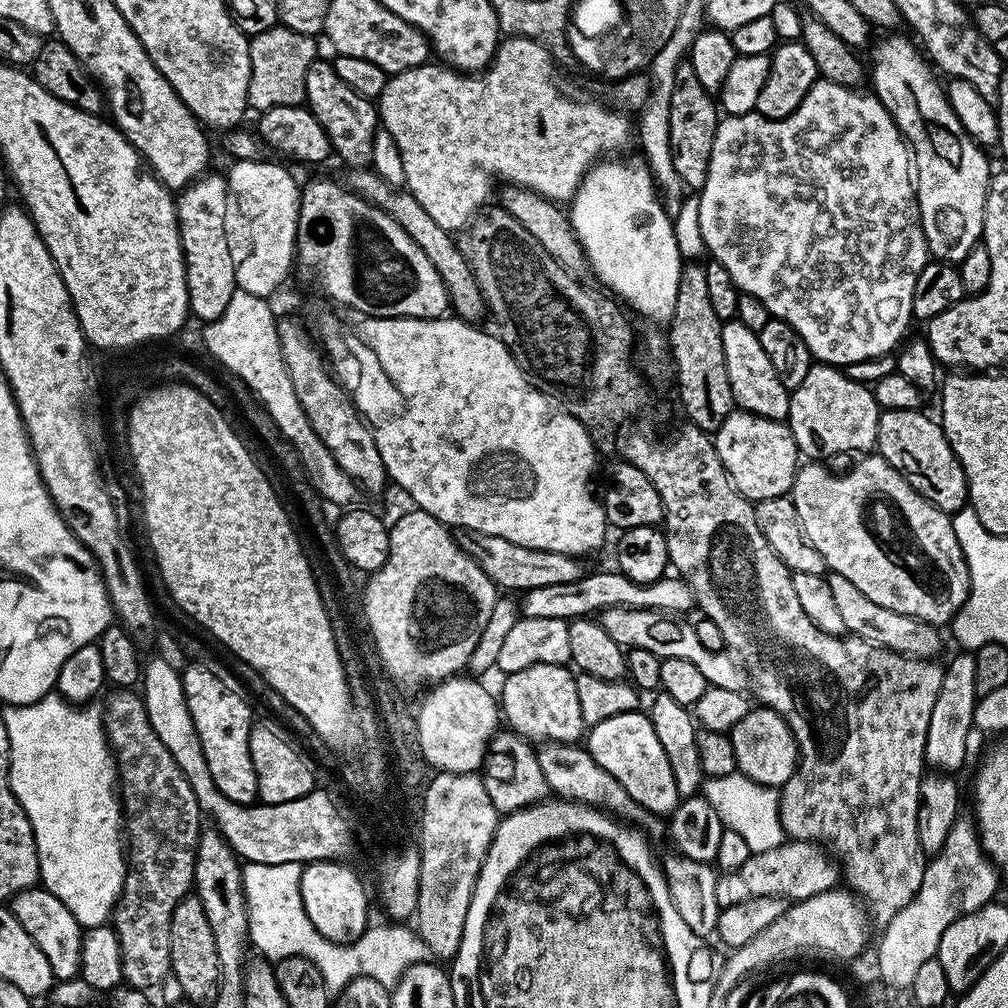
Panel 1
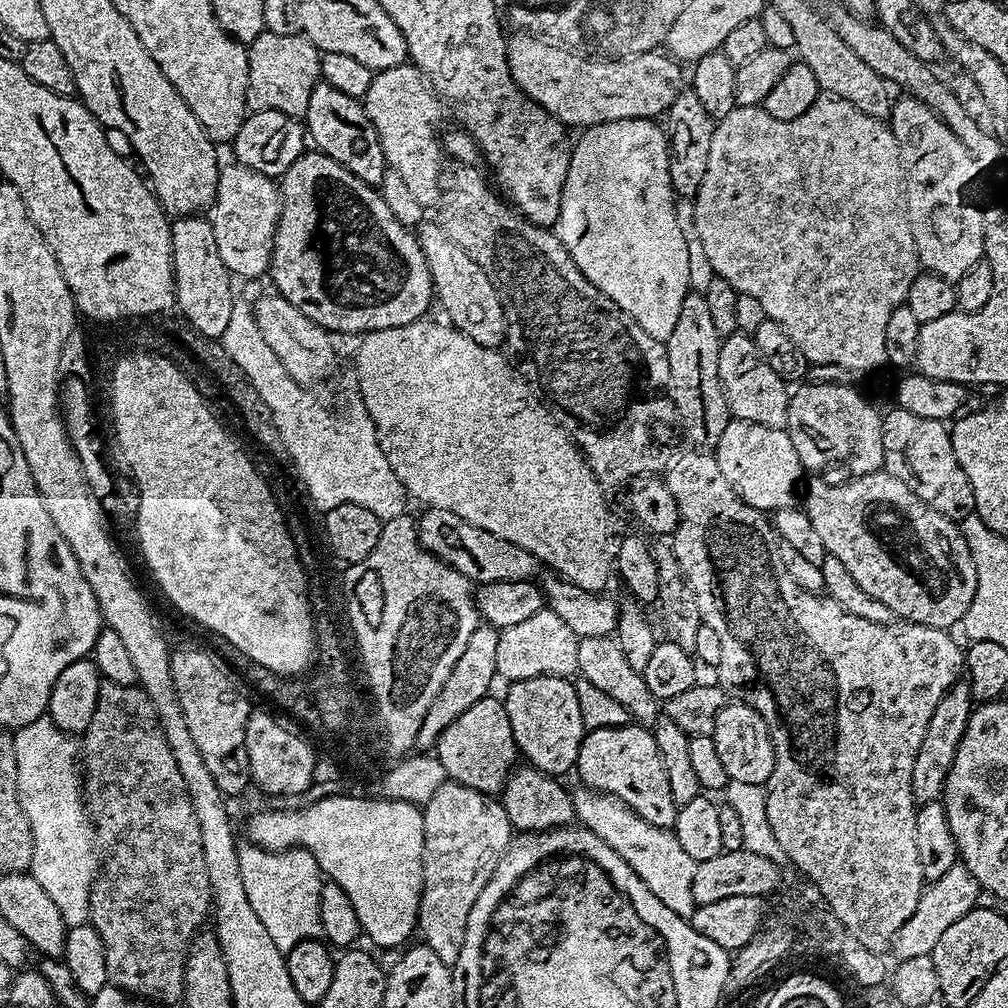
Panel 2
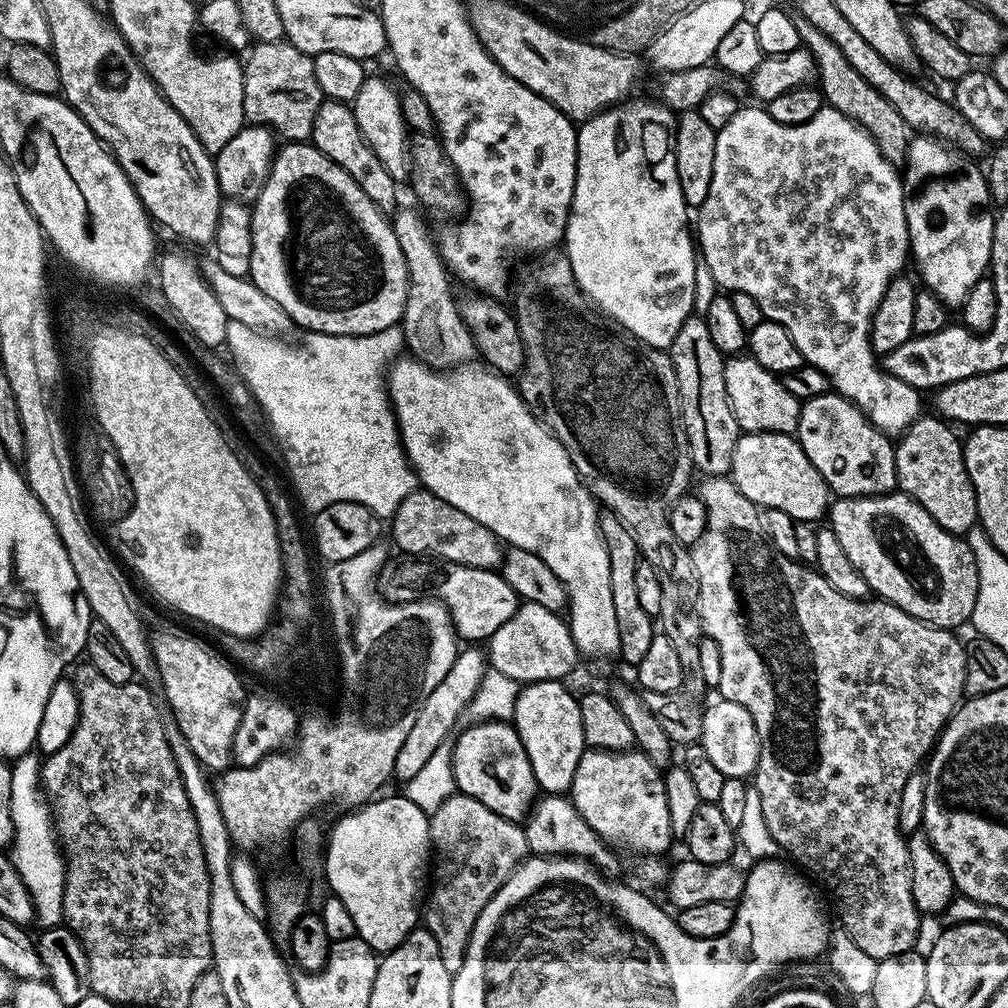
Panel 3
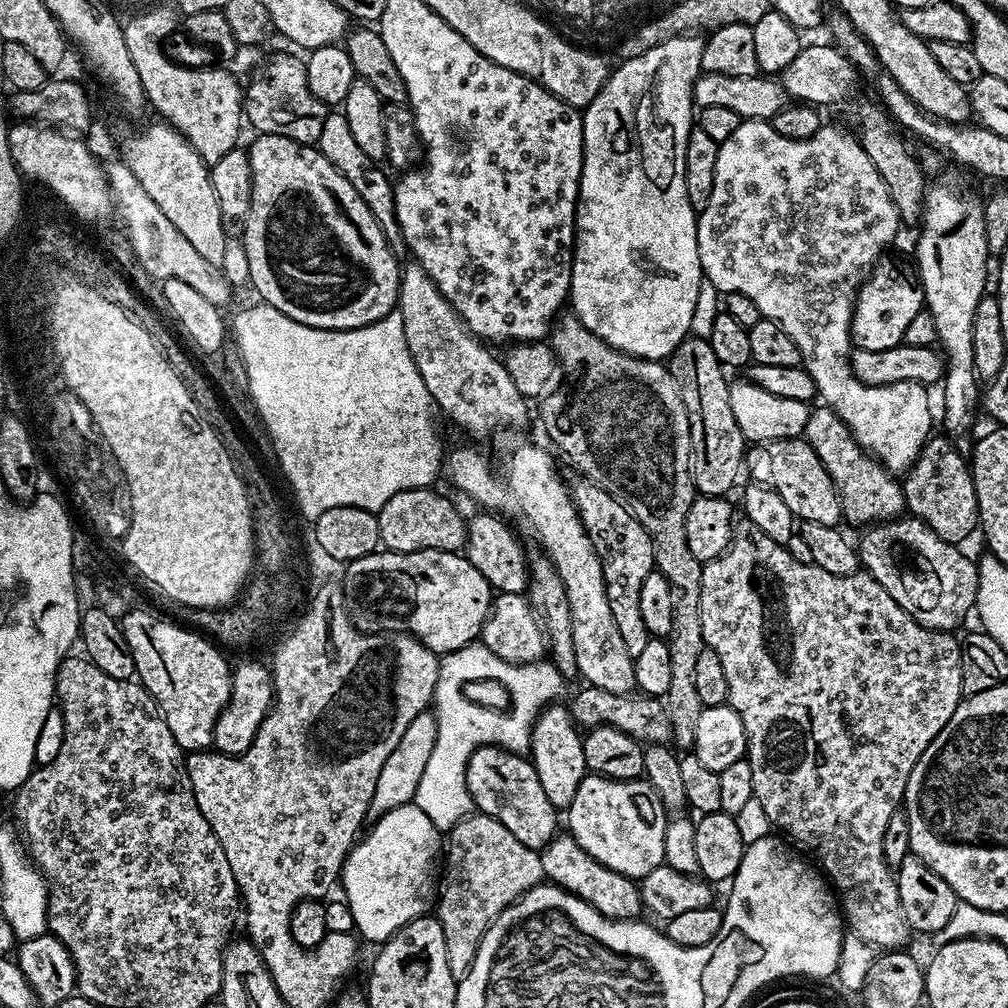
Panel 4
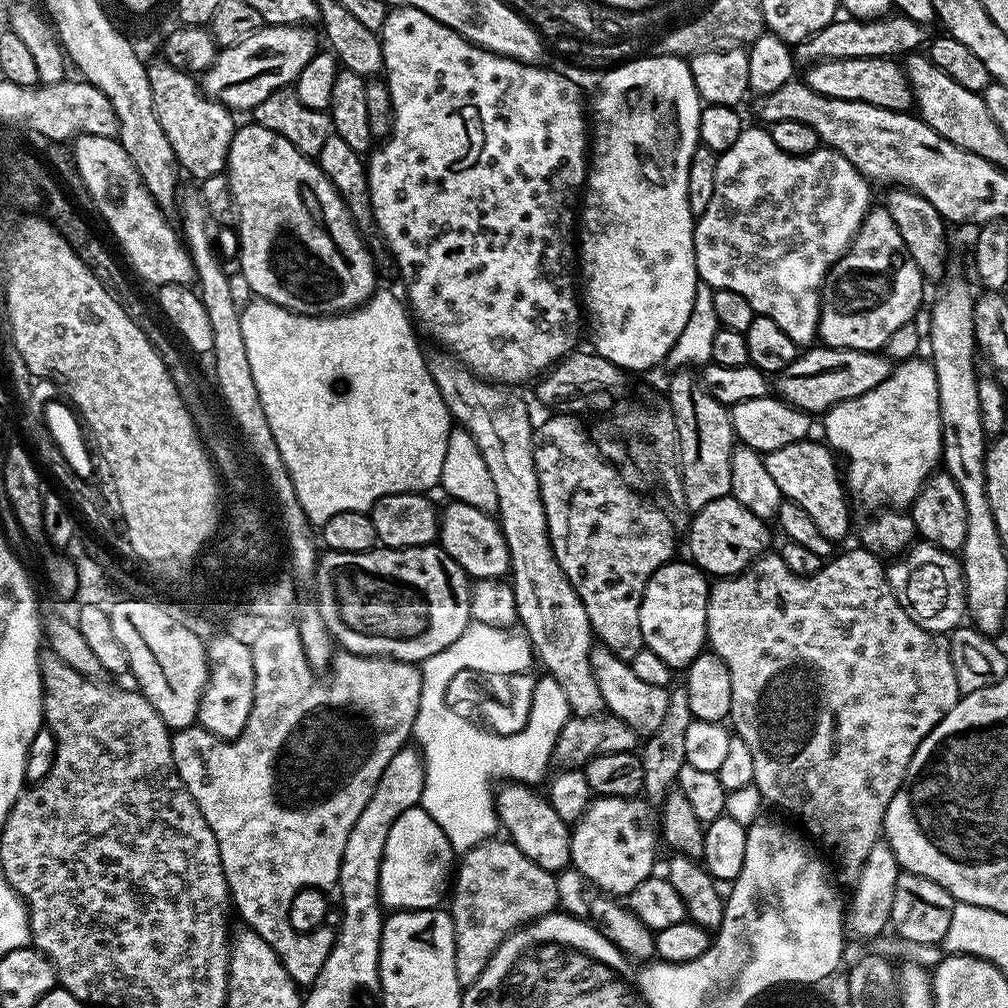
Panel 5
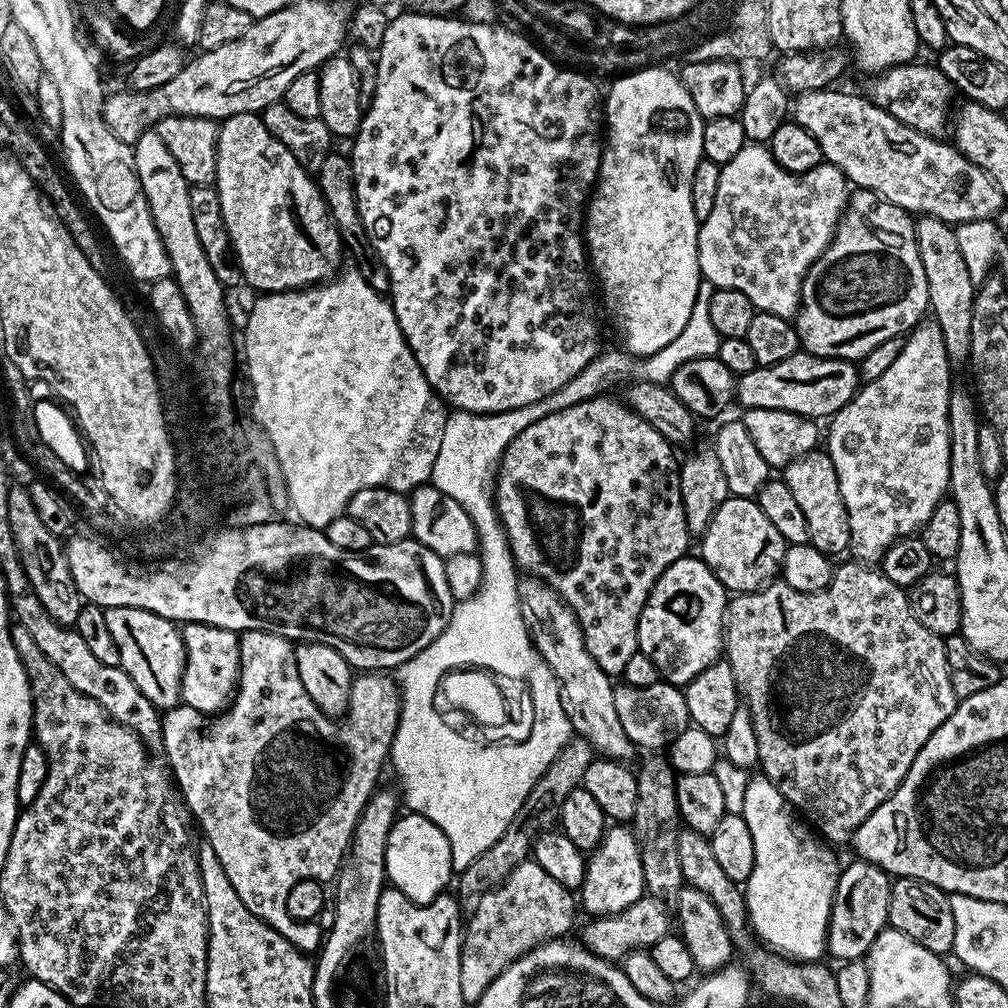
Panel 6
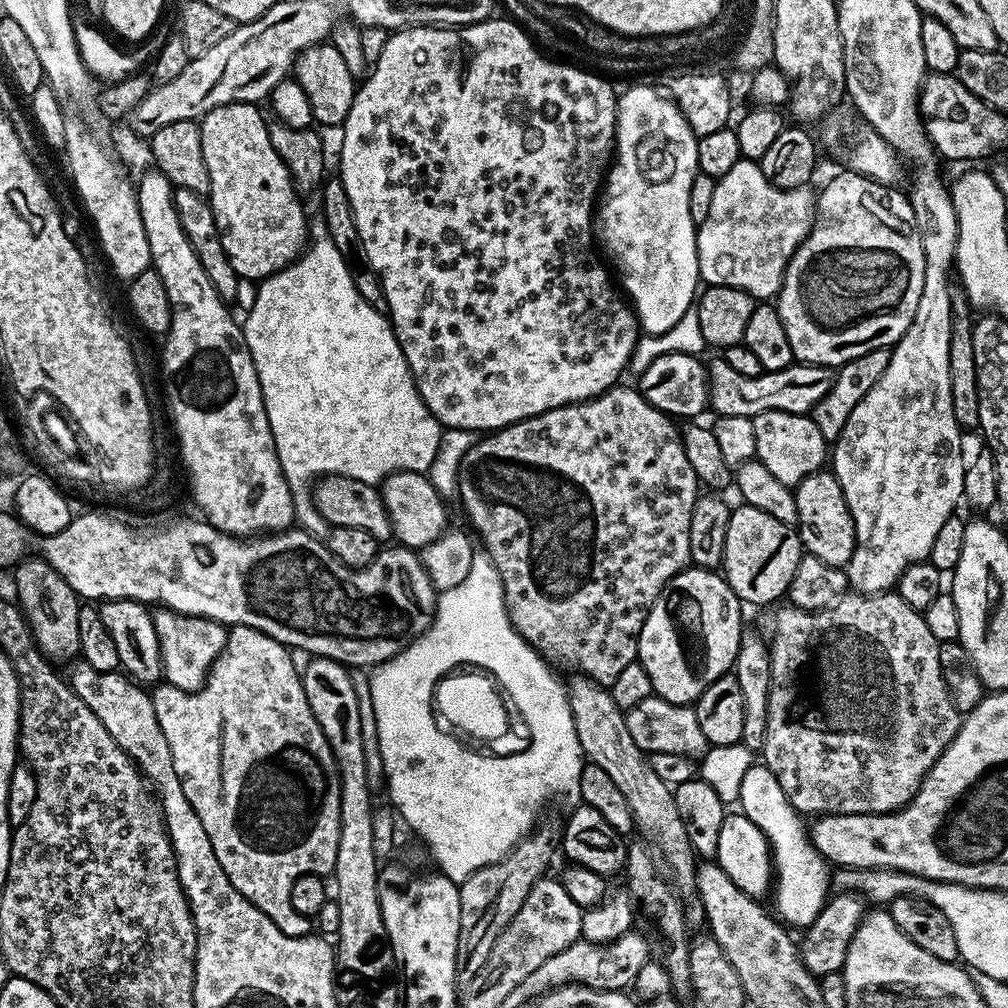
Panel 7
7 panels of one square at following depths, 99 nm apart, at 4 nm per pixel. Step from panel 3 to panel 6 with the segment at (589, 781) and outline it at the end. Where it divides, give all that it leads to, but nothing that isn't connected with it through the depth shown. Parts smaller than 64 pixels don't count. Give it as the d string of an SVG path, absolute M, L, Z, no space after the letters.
M609 827L584 865L584 884L578 890L578 900L583 911L585 908L592 918L616 916L634 906L634 902L638 902L638 898L645 894L642 858L636 836L631 827Z

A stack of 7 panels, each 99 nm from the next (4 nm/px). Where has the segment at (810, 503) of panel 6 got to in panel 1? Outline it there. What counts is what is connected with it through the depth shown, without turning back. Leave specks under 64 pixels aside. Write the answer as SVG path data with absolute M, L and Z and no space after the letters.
M733 410L714 433L714 443L722 466L740 493L753 502L789 495L798 467L794 434L782 420L762 418L753 412Z

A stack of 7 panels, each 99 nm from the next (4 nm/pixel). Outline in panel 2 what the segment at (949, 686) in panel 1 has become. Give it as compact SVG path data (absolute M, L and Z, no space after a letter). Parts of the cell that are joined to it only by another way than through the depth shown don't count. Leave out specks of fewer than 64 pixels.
M967 682L953 684L952 689L942 698L942 702L938 702L938 706L934 708L934 714L930 716L930 726L926 726L926 734L922 738L922 746L918 746L918 758L914 758L912 796L917 805L931 804L943 797L948 771L950 766L954 766L962 734L966 734L968 719L972 717L973 711L972 687Z

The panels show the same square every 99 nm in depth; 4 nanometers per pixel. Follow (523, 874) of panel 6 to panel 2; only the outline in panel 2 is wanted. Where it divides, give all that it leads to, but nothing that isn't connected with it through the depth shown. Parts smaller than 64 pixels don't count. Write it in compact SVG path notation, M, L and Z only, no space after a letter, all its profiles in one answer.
M455 782L438 786L422 811L424 885L420 891L418 936L446 967L453 969L458 954L462 954L470 910L474 910L478 894L486 890L500 860L512 847L514 829L499 799Z

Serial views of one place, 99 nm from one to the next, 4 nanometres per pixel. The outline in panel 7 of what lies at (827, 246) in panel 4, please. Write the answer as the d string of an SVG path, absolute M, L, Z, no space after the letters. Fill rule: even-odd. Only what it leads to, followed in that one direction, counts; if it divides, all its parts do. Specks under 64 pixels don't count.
M741 159L726 174L716 180L714 199L710 201L710 214L696 230L696 253L700 279L705 285L734 286L746 290L757 301L768 302L779 293L784 281L788 259L808 236L816 218L816 197L811 187L779 188L766 178L759 163ZM930 164L917 170L916 185L910 191L912 208L916 211L916 225L924 238L924 299L918 302L918 310L914 314L914 322L906 330L906 334L892 348L892 357L878 382L854 406L854 414L846 418L846 426L842 426L842 434L834 441L834 447L830 452L830 468L835 472L838 482L842 486L842 494L846 494L846 506L850 506L850 514L854 518L856 527L856 545L854 554L850 558L846 569L849 585L857 592L863 592L866 596L872 596L875 592L887 592L895 589L900 583L901 574L910 567L911 564L918 564L927 561L930 554L930 546L934 546L934 538L938 538L938 530L942 530L942 525L950 519L957 511L956 507L961 507L964 498L964 465L966 455L964 448L960 445L960 435L962 429L958 421L954 418L954 402L950 394L950 334L952 333L952 294L954 285L948 281L948 271L953 271L956 262L956 243L958 242L958 218L956 217L956 207L952 204L952 195L949 185L944 185L936 168Z

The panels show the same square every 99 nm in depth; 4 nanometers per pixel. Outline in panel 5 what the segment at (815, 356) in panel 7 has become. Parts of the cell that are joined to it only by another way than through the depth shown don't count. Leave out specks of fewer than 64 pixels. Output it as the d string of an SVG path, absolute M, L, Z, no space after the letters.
M876 206L864 215L852 245L828 271L820 302L819 339L825 348L849 348L859 352L883 349L898 326L913 323L926 281L898 234L887 207Z

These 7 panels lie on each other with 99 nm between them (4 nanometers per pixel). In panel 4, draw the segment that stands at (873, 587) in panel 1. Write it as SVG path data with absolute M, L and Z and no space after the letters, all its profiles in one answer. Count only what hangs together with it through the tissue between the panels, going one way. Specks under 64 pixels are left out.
M897 518L877 522L867 529L868 532L858 540L858 551L863 571L871 572L873 578L883 586L923 628L938 628L941 630L955 629L955 624L964 620L964 615L970 613L976 606L976 591L980 585L980 570L975 559L971 560L957 545L938 538L921 520L915 518Z

